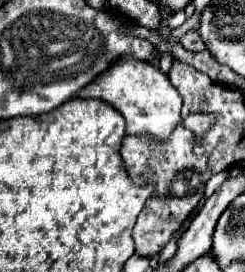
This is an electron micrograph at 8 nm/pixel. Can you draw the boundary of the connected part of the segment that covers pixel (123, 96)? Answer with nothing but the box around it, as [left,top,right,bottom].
[77,56,181,140]

